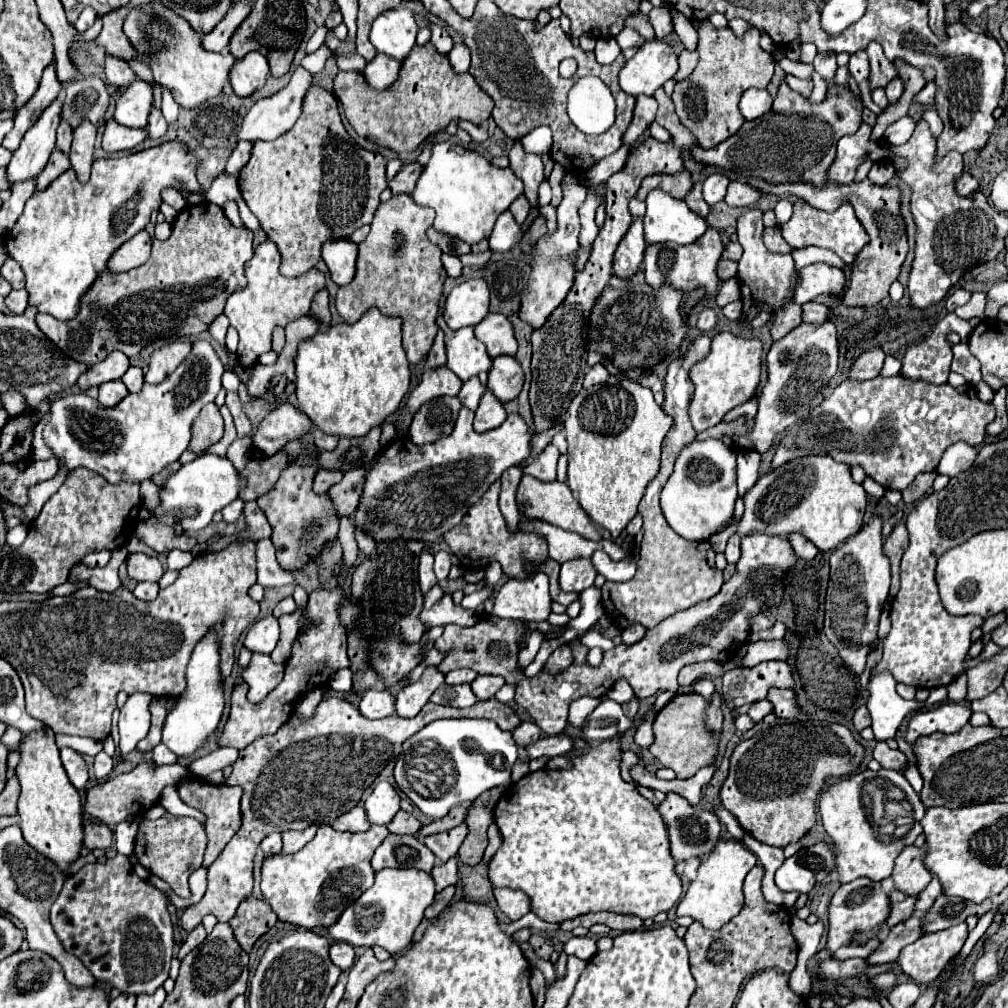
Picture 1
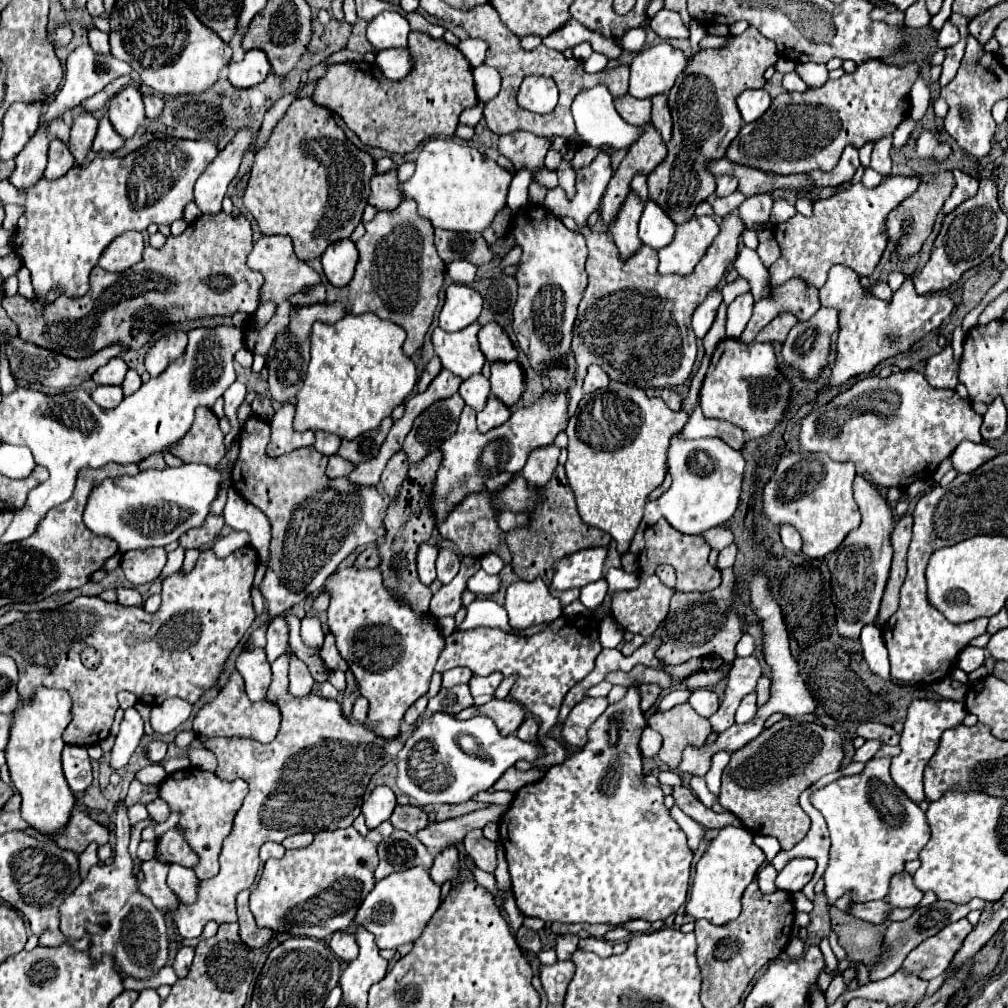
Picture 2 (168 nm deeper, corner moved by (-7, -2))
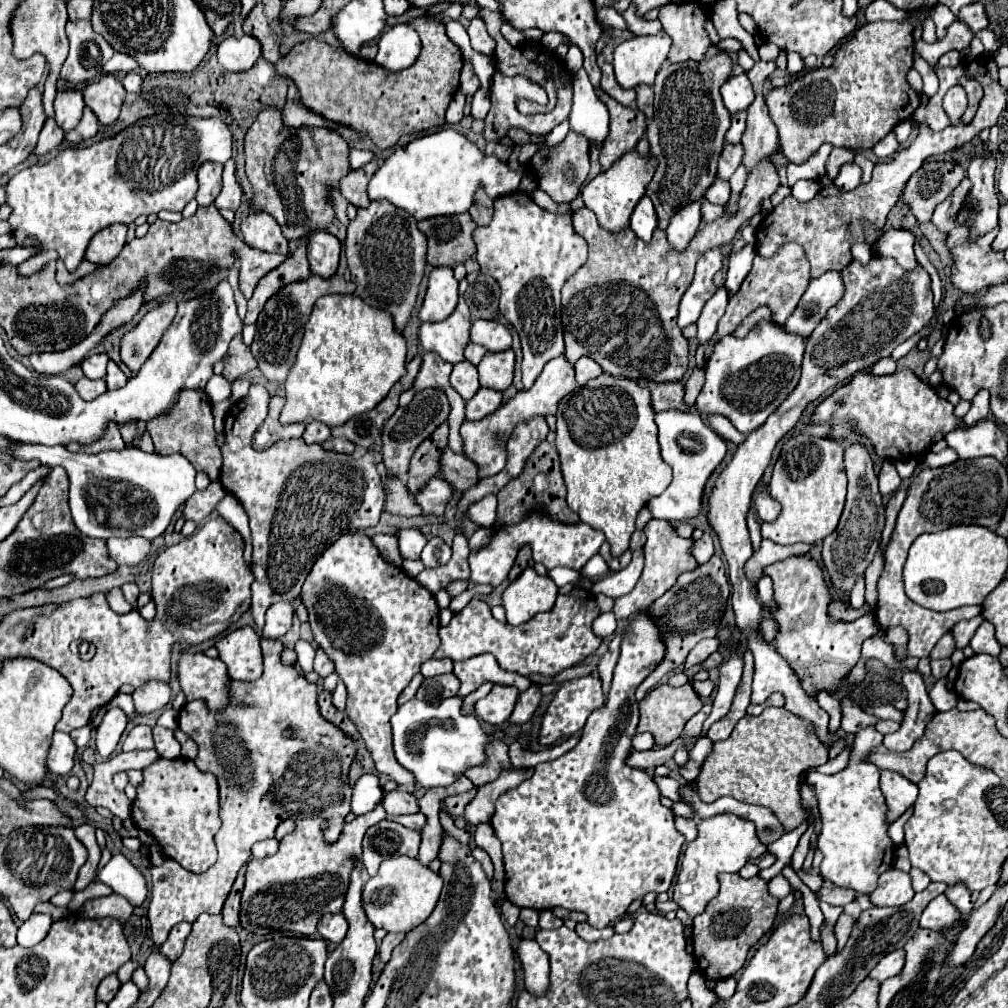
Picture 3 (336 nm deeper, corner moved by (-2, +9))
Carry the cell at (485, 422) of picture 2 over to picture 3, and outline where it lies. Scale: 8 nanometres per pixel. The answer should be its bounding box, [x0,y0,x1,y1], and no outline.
[467,387,501,421]

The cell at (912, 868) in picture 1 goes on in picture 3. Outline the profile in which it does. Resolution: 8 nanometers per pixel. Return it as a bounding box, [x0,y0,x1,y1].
[871,867,915,907]

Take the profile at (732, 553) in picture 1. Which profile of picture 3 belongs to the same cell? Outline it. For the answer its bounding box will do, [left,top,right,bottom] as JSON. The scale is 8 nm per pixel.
[693,533,715,563]

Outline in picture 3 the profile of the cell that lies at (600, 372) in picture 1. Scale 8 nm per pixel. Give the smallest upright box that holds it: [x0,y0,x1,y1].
[575,357,603,385]

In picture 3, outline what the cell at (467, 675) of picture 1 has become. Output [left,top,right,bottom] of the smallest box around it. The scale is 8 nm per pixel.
[421,659,453,677]

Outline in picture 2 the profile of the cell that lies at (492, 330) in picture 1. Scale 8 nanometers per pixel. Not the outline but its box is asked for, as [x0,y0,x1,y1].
[478,322,518,362]

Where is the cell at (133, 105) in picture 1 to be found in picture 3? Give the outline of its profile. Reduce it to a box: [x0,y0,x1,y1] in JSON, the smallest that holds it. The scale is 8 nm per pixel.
[83,75,127,127]

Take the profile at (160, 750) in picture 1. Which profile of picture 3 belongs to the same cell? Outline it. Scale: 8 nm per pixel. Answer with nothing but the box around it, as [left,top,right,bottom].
[123,725,155,751]

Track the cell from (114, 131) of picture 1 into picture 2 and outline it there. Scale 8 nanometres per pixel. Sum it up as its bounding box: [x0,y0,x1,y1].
[92,116,124,152]

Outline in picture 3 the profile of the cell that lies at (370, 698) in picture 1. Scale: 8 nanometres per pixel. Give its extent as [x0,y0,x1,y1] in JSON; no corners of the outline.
[333,681,347,711]

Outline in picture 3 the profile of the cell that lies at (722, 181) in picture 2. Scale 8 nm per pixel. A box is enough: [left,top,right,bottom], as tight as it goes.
[717,143,743,179]

